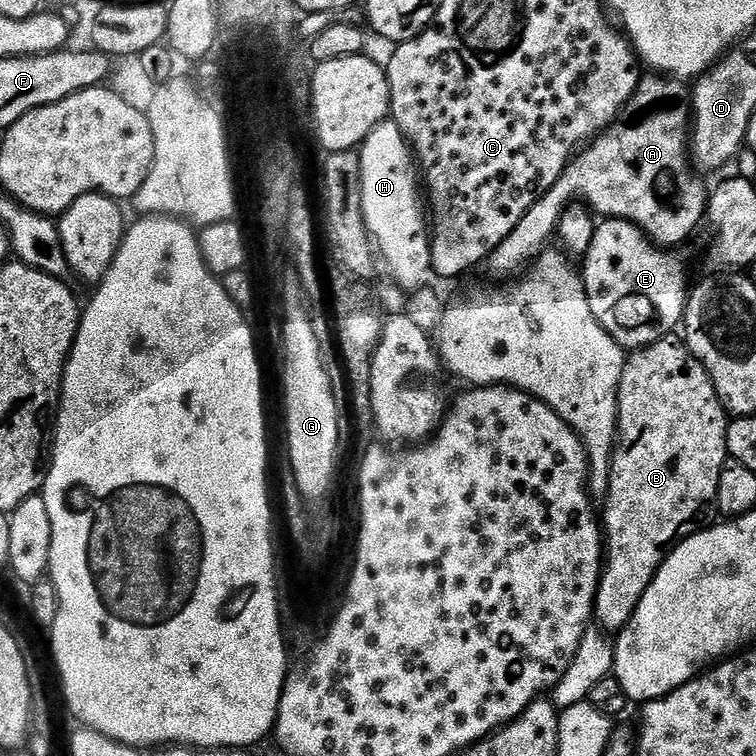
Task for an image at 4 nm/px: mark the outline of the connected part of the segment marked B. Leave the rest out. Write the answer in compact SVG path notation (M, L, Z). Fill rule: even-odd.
M665 338L653 344L633 351L625 359L624 373L620 379L620 388L616 391L616 401L620 407L618 421L618 443L615 445L611 458L611 472L609 474L608 495L606 504L608 509L602 512L602 524L606 529L606 567L600 573L600 588L596 592L596 606L594 620L598 625L609 628L613 634L619 633L628 623L646 590L652 584L656 571L666 562L666 558L680 544L681 540L690 538L694 533L701 531L709 523L708 515L716 508L716 495L718 494L718 478L722 474L724 464L730 459L727 448L727 428L730 417L720 405L718 394L710 382L710 376L702 366L702 362L695 360L688 351L687 343L676 338Z

